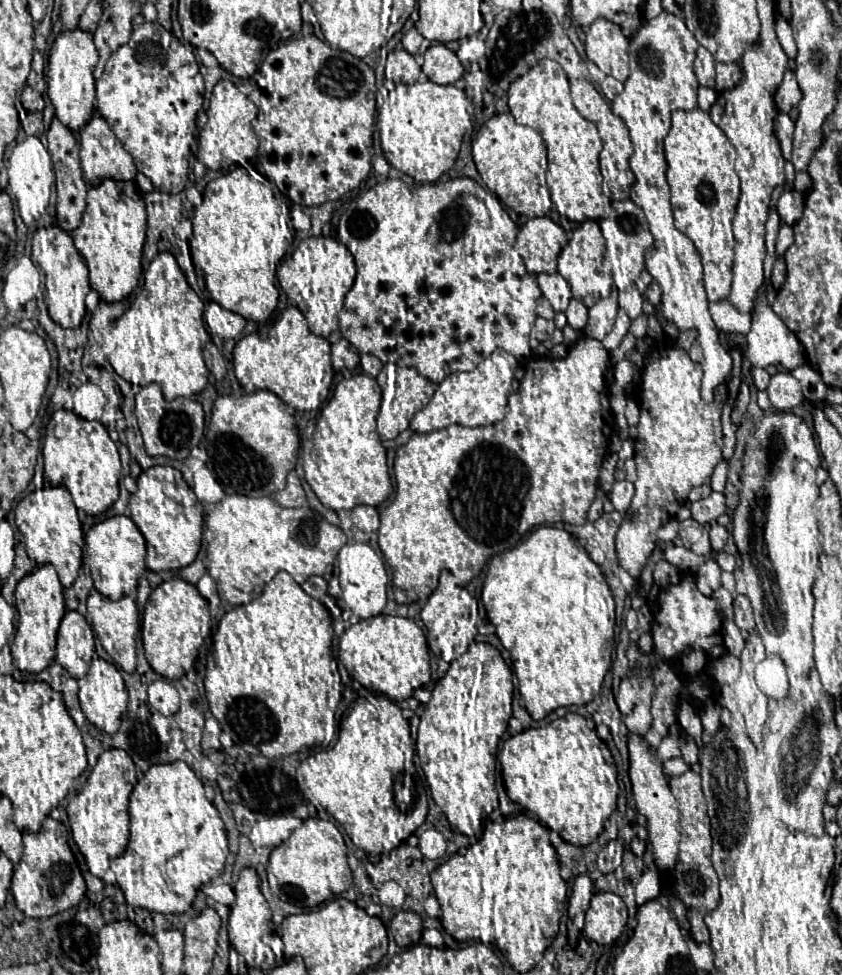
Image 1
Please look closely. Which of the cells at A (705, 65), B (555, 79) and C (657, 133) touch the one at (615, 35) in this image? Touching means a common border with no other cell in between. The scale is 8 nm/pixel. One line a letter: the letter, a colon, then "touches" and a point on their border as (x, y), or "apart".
A: apart
B: apart
C: touches (629, 59)

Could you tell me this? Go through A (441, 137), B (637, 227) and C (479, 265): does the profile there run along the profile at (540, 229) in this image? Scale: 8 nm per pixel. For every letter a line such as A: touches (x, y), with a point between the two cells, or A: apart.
A: apart
B: apart
C: touches (520, 253)

